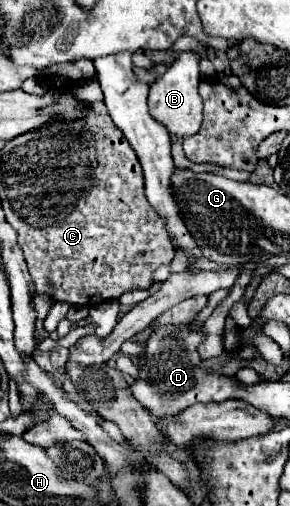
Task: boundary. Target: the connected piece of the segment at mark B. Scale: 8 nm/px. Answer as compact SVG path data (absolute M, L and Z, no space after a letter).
M199 50L181 52L173 60L173 64L167 68L167 72L157 82L151 84L149 112L153 112L153 118L157 118L157 122L167 126L171 136L185 138L189 134L195 134L201 126L203 102L201 102L201 96L197 92L197 86L199 86L199 80L201 80L201 74L199 74L201 58L203 58L203 52L199 52Z

